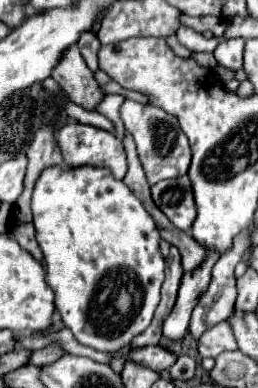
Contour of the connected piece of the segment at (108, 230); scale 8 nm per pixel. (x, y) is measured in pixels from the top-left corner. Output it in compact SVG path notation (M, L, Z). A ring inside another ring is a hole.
M62 163L62 165L56 165L56 167L52 167L52 169L42 171L40 179L36 181L34 195L32 195L32 213L34 213L36 239L38 239L38 245L40 245L42 253L44 253L44 261L46 261L46 281L48 281L48 285L50 285L52 291L54 291L55 309L58 310L64 327L74 333L74 337L78 339L78 343L82 343L82 345L86 345L86 347L92 347L92 349L96 349L96 351L116 353L116 351L124 349L126 345L130 345L136 335L140 335L140 333L144 333L144 331L148 329L148 325L150 325L150 321L152 321L152 315L154 315L154 311L156 311L156 307L158 307L158 301L160 301L160 285L162 285L162 281L164 281L164 259L162 259L160 247L158 247L158 245L160 245L160 235L158 235L158 231L156 231L156 225L152 223L152 217L148 215L148 211L144 211L144 205L132 195L132 191L130 191L122 181L114 179L108 169L98 169L98 167L94 167L94 169L92 169L92 167L70 169L70 167L66 167L66 165ZM138 259L148 259L148 267L146 267L142 261L138 261ZM124 287L126 287L126 299L120 299L120 297L118 297L118 291L124 289ZM90 295L100 301L100 303L98 303L98 311L100 311L104 317L110 317L110 321L104 319L104 321L96 321L96 323L102 323L102 325L82 325L82 323L86 323L86 313L84 313L84 311L86 311L86 307L88 307L86 299L88 299Z

